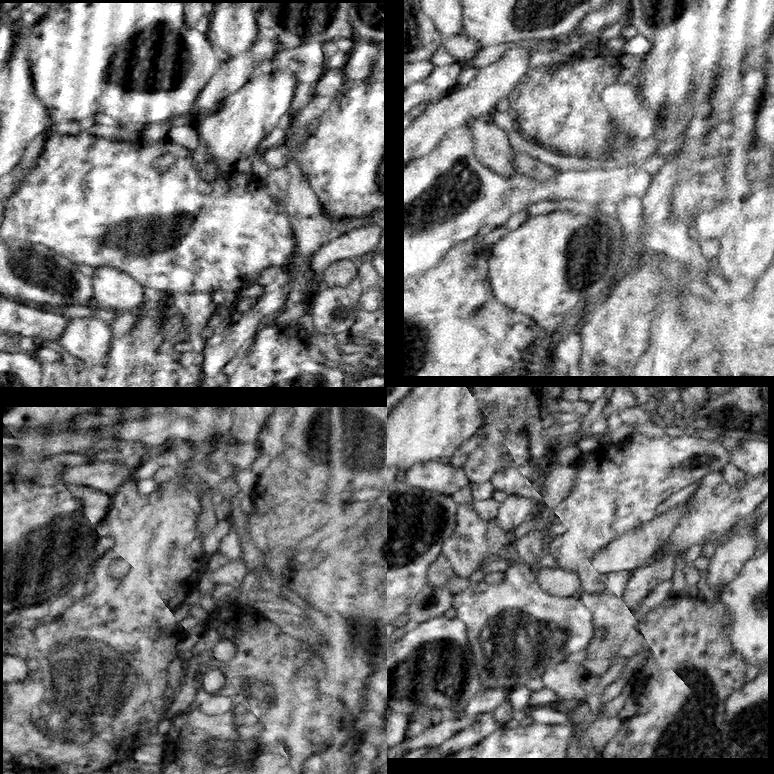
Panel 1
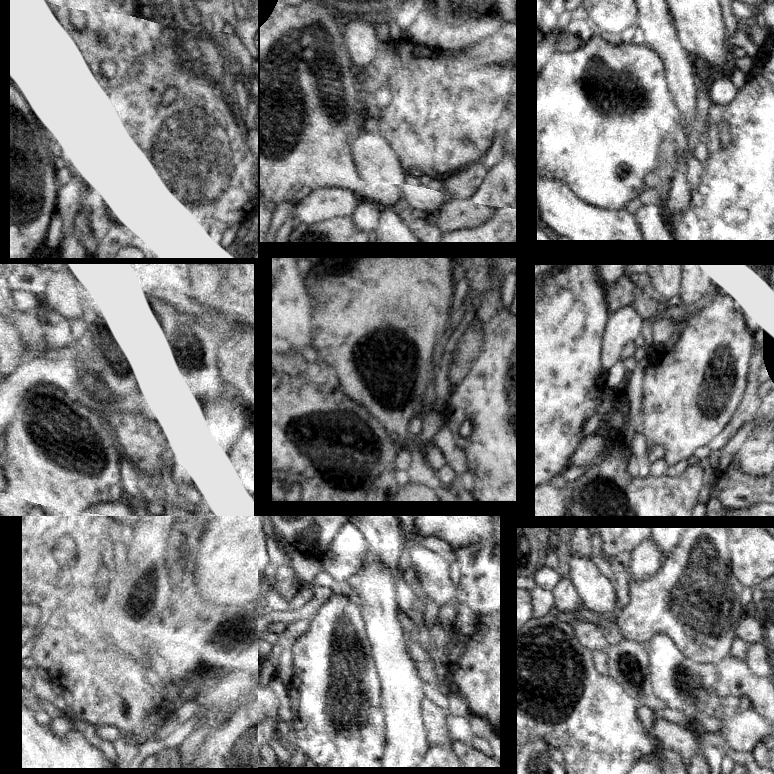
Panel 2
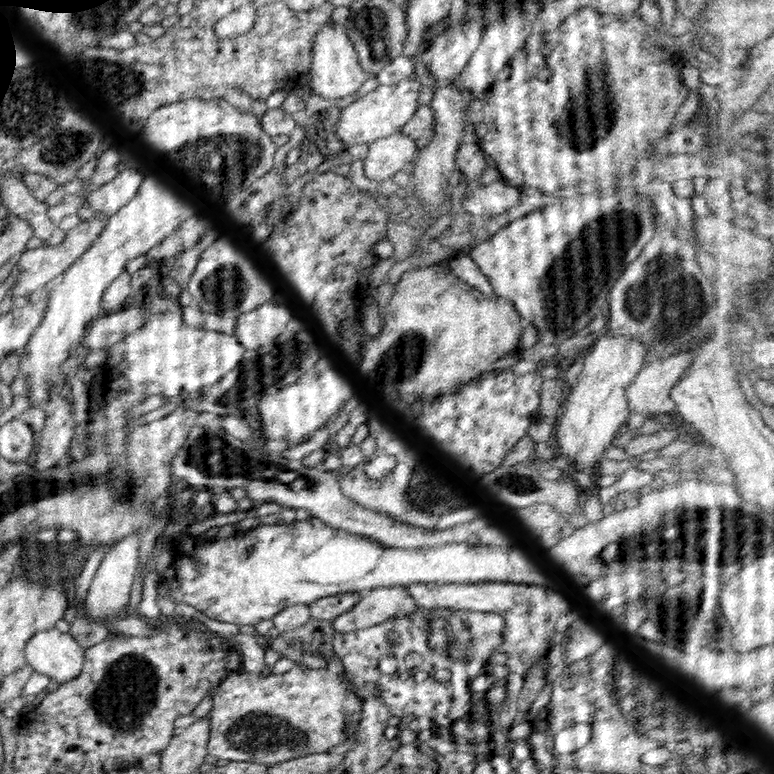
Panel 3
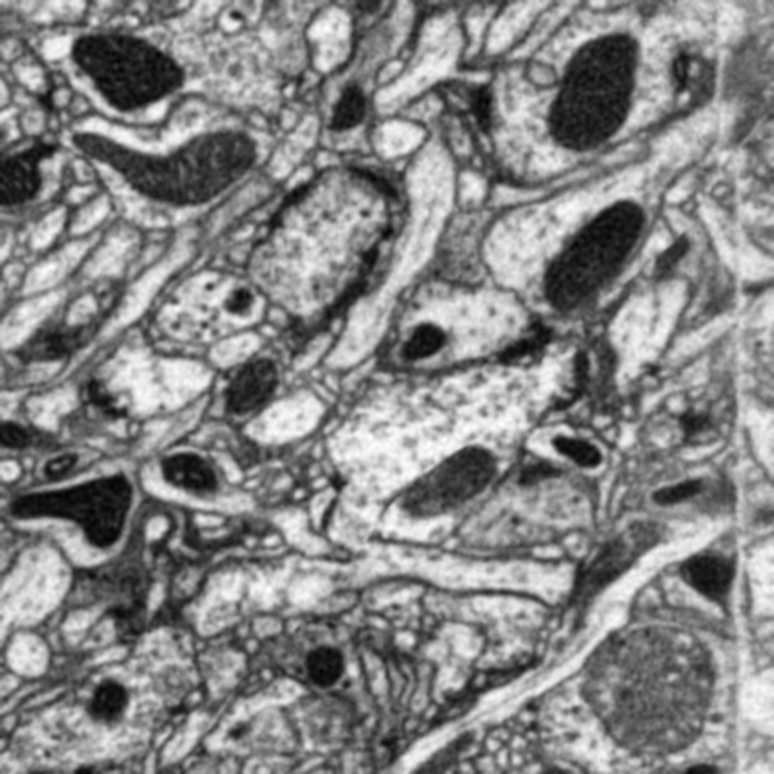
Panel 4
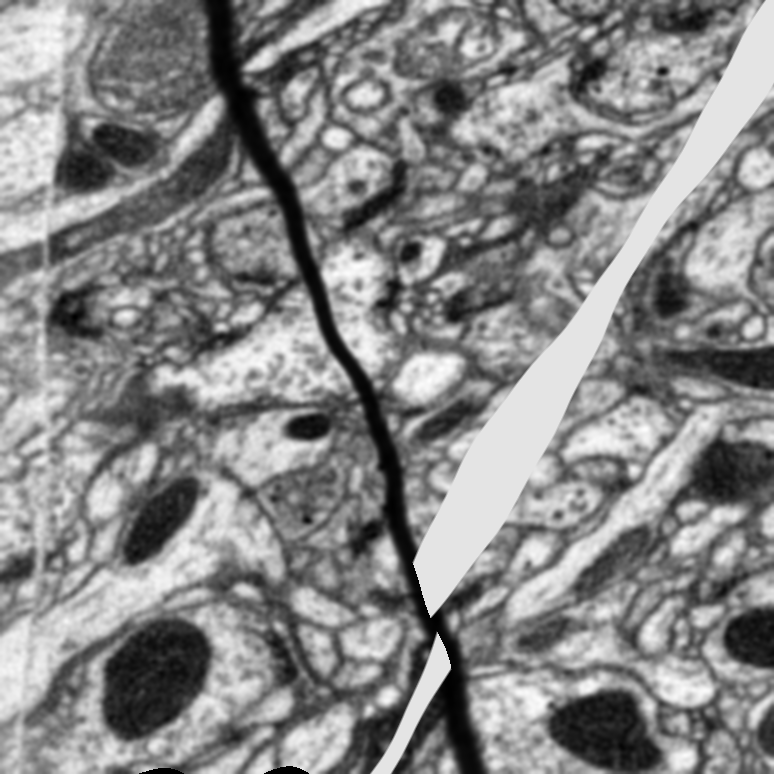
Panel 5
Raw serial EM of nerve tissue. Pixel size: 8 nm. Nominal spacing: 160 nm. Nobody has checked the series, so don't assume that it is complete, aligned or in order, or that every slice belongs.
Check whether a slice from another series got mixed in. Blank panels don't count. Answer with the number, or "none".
none

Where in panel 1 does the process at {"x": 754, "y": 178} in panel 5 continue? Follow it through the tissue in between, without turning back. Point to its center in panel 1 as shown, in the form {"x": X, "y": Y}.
{"x": 89, "y": 339}

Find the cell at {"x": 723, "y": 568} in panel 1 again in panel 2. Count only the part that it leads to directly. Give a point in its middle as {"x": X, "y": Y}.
{"x": 431, "y": 568}

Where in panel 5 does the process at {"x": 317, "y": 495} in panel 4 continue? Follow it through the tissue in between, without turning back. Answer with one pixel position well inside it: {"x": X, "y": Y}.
{"x": 418, "y": 255}

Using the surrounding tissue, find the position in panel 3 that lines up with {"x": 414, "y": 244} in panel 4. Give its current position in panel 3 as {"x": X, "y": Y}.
{"x": 412, "y": 246}

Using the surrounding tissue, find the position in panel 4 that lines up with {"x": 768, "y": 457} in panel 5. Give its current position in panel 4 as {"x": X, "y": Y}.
{"x": 8, "y": 353}

